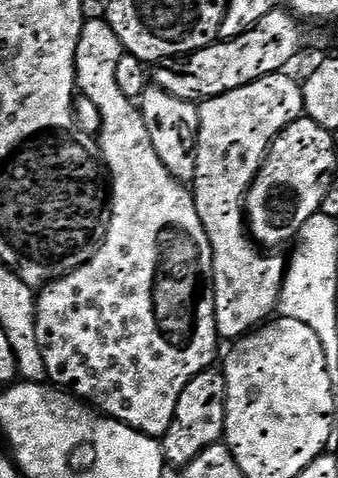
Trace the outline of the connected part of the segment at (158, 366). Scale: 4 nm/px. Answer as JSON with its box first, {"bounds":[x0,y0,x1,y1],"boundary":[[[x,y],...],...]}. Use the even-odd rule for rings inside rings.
{"bounds":[35,21,217,439],"boundary":[[[108,21],[85,22],[75,71],[80,96],[91,99],[101,116],[99,156],[111,186],[105,241],[86,265],[37,293],[35,336],[39,338],[46,378],[56,388],[72,393],[106,417],[161,439],[175,419],[175,407],[187,383],[210,368],[217,357],[213,252],[192,192],[163,167],[140,108],[119,88],[115,67],[119,67],[122,52],[119,35]]]}

